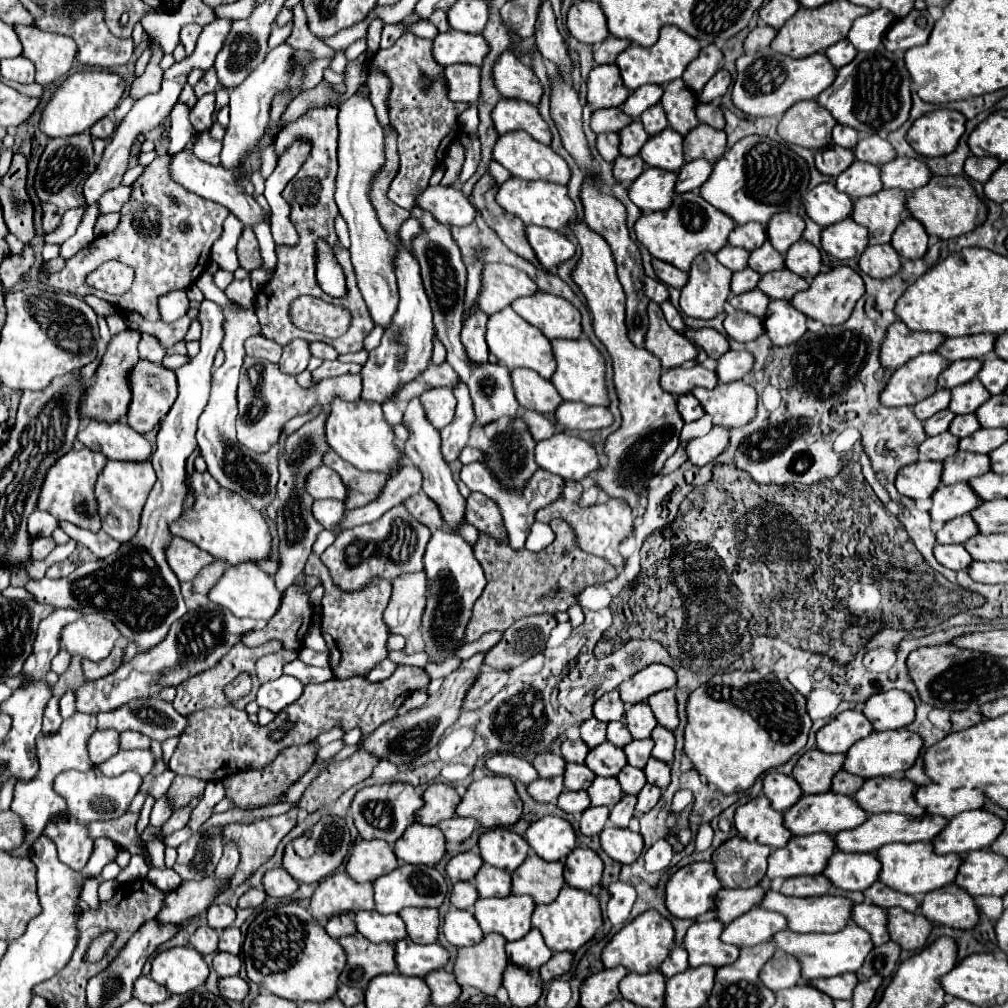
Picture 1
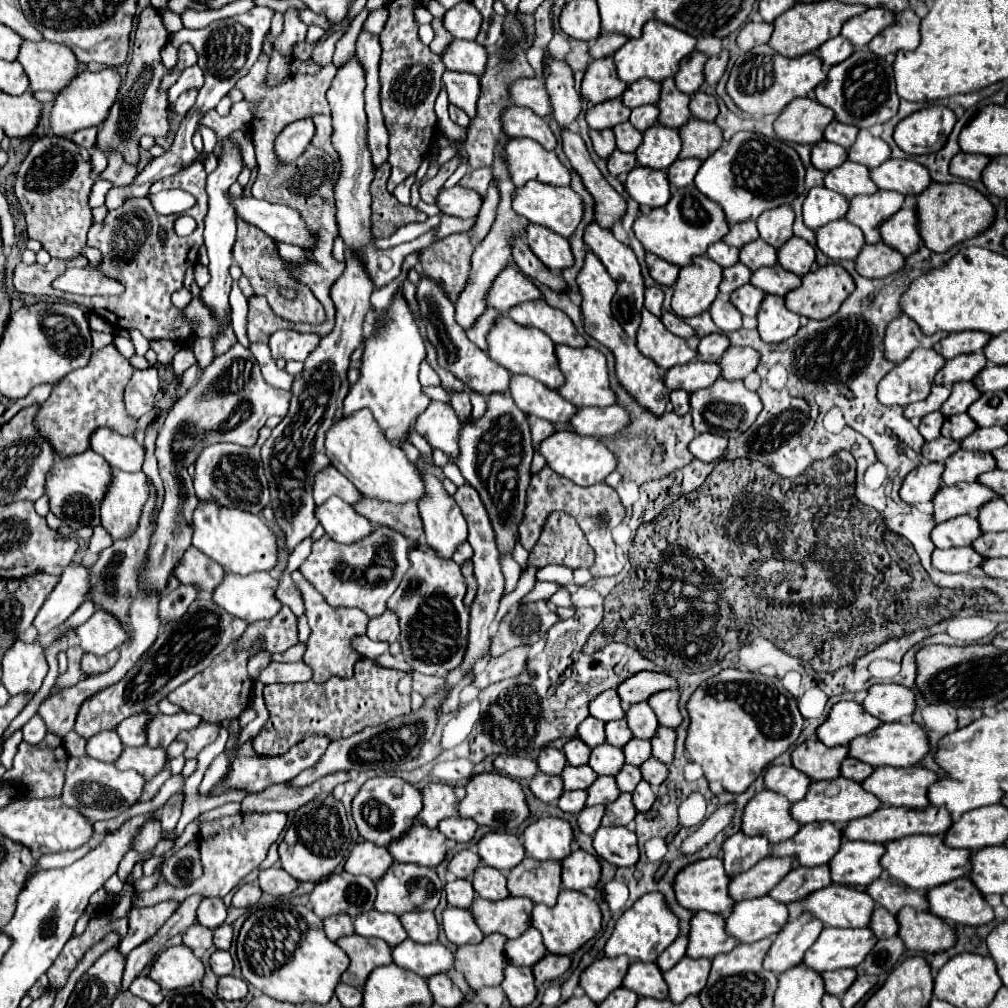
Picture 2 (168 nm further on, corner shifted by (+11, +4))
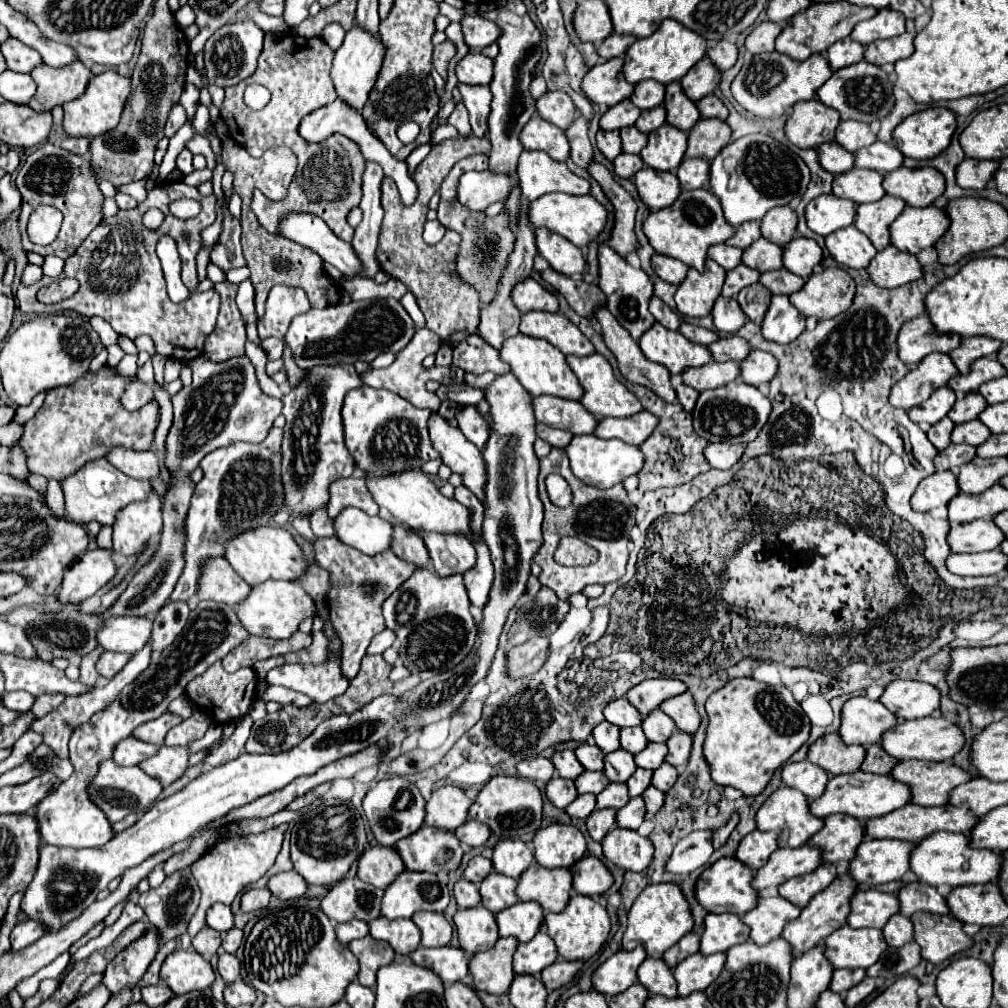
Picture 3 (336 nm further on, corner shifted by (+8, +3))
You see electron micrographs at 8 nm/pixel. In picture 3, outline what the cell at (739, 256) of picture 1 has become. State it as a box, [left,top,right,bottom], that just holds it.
[709,243,743,269]

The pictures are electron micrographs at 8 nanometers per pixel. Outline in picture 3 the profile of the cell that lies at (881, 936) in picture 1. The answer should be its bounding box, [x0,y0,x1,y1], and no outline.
[881,913,913,947]

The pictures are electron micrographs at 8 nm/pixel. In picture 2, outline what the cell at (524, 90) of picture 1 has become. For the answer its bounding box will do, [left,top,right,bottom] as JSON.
[510,78,552,118]

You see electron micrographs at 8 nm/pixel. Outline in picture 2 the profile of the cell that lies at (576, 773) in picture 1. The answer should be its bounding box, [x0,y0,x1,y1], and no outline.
[562,766,598,790]

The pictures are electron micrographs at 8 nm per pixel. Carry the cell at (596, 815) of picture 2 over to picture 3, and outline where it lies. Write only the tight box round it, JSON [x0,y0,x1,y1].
[587,809,615,841]

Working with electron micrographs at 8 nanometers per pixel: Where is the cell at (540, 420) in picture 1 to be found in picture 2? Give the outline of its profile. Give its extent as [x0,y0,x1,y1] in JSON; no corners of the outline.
[528,416,556,444]

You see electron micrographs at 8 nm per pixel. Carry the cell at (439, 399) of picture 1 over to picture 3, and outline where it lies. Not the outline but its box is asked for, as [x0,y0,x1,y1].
[429,413,483,499]

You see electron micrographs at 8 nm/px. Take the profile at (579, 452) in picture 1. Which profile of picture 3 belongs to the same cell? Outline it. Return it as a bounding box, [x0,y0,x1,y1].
[563,435,643,489]

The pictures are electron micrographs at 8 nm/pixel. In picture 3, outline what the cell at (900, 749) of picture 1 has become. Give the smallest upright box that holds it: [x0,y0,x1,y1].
[881,717,963,761]

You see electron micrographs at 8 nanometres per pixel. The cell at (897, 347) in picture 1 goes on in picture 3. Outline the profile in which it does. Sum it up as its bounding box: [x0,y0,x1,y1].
[897,315,961,365]

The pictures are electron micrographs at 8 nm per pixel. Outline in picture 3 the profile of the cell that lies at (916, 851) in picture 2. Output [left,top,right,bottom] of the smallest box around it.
[909,833,1001,887]

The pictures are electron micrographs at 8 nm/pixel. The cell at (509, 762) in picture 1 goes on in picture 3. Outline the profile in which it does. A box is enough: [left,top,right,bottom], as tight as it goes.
[517,757,555,781]

